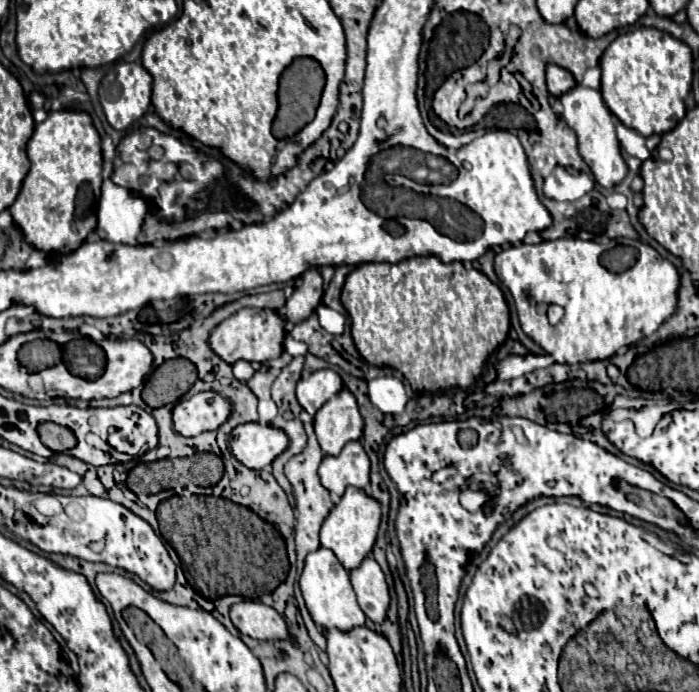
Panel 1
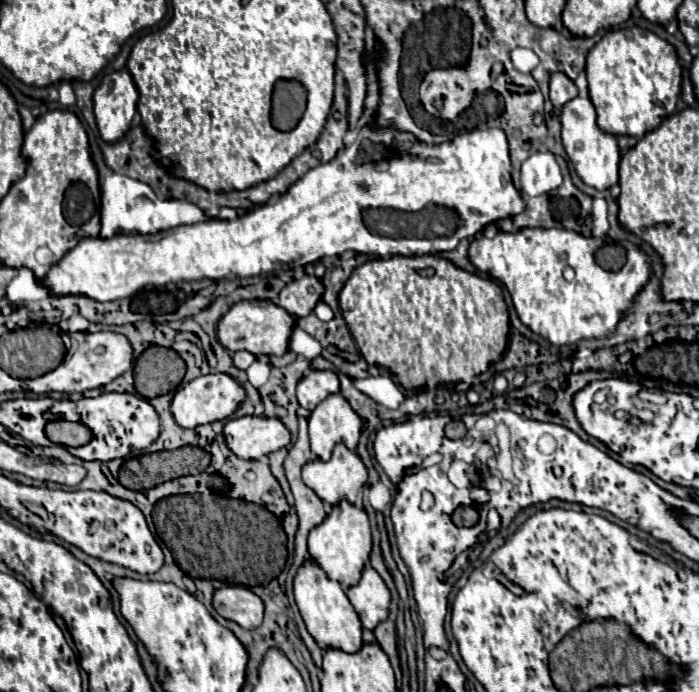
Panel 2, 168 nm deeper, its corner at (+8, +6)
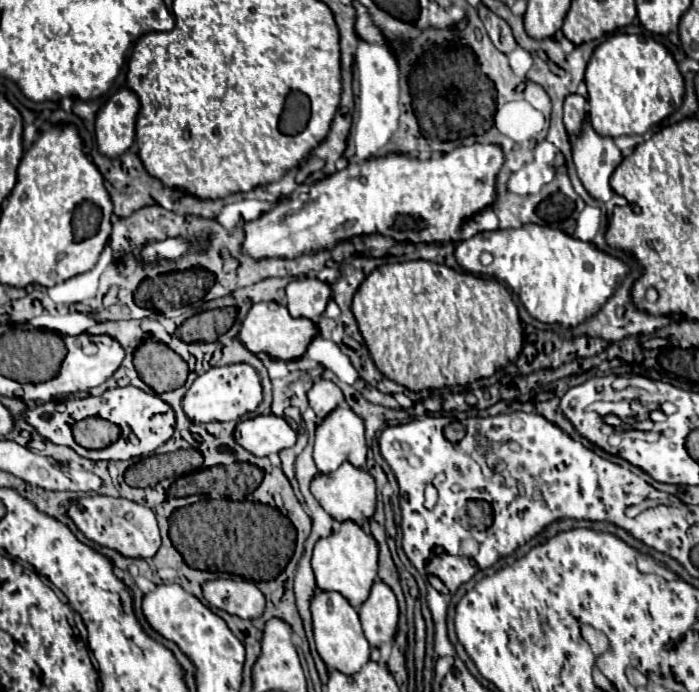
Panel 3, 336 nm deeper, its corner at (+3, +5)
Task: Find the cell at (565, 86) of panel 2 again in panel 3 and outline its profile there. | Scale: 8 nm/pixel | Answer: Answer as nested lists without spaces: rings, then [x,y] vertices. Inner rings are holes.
[[[568,95],[564,101],[564,125],[570,137],[578,137],[582,131],[582,125],[586,121],[586,99],[580,95]]]

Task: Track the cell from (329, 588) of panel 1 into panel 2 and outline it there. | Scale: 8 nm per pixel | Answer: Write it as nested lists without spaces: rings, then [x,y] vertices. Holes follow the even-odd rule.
[[[307,558],[307,562],[297,570],[297,576],[293,580],[293,592],[299,612],[305,620],[305,626],[321,648],[329,646],[329,648],[341,648],[345,652],[357,652],[361,648],[363,642],[361,620],[355,608],[351,606],[345,588],[337,580],[329,580],[315,560]]]

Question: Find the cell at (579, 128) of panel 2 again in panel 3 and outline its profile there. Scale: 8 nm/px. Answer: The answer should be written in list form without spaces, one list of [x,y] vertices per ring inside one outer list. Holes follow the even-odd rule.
[[[586,121],[582,127],[580,137],[572,139],[572,155],[578,177],[586,191],[602,201],[608,203],[614,197],[610,189],[610,175],[620,165],[622,155],[616,147],[612,137],[600,137],[592,125]]]

